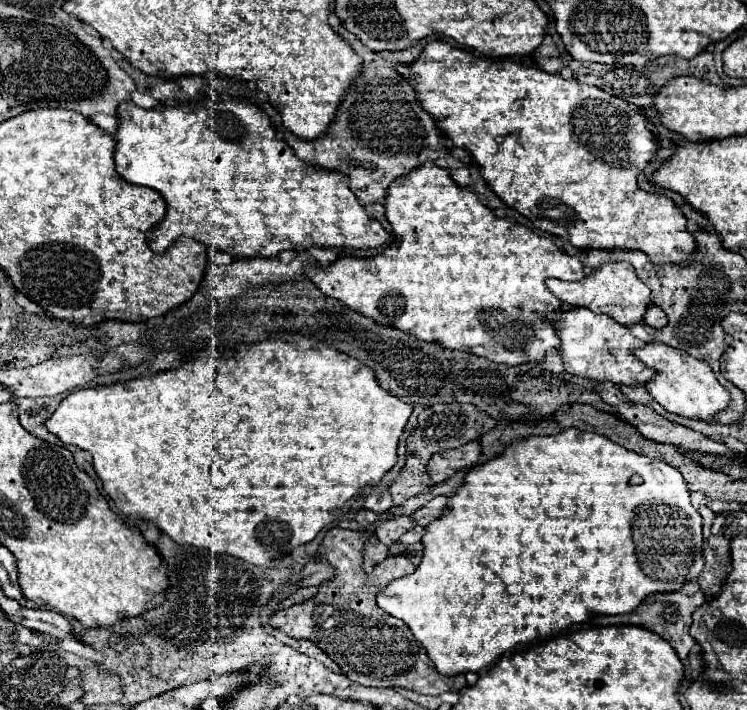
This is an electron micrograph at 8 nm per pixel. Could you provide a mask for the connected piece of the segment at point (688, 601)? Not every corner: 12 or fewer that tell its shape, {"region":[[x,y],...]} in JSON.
{"region":[[697,582],[647,596],[637,612],[591,619],[641,626],[667,640],[681,660],[695,646],[691,614],[705,602]]}

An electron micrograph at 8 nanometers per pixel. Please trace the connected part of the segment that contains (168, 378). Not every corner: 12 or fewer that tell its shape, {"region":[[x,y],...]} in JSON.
{"region":[[303,334],[47,420],[115,506],[255,566],[397,462],[411,404]]}

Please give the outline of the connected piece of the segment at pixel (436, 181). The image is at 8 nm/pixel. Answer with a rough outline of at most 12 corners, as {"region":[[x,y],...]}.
{"region":[[429,162],[395,242],[307,266],[379,324],[499,364],[559,346],[537,312],[583,264]]}

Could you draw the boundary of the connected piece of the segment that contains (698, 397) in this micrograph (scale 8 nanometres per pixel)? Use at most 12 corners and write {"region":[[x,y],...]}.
{"region":[[647,342],[645,388],[667,412],[711,418],[731,402],[703,360]]}

